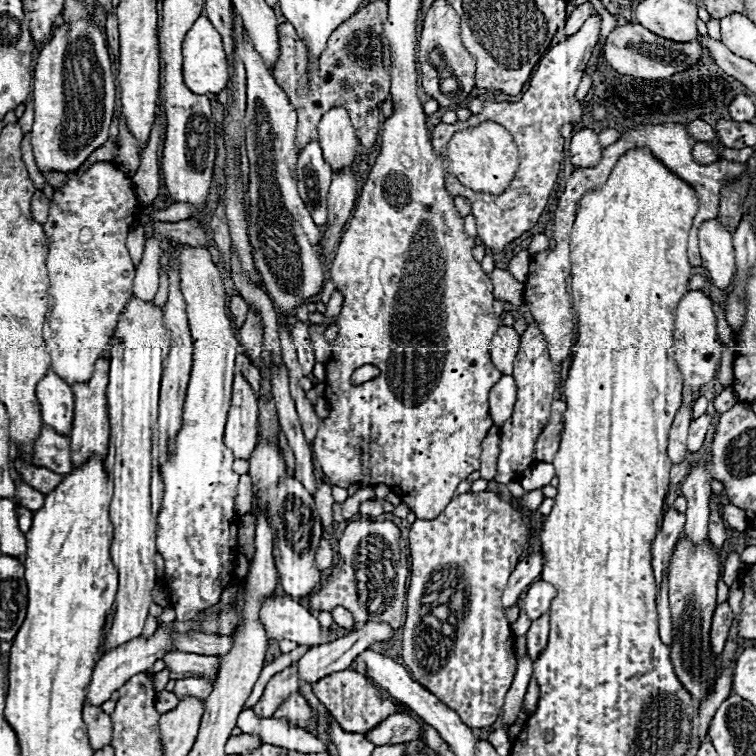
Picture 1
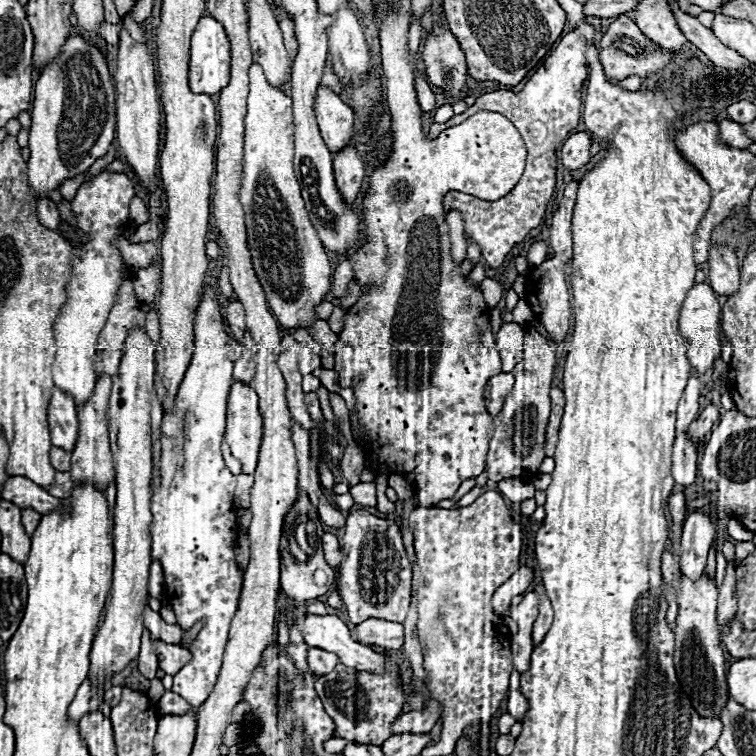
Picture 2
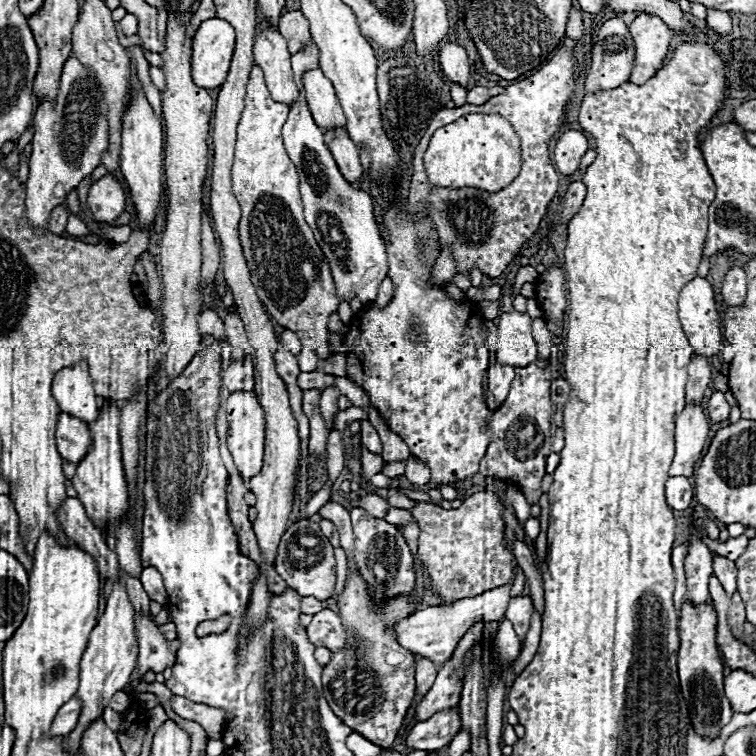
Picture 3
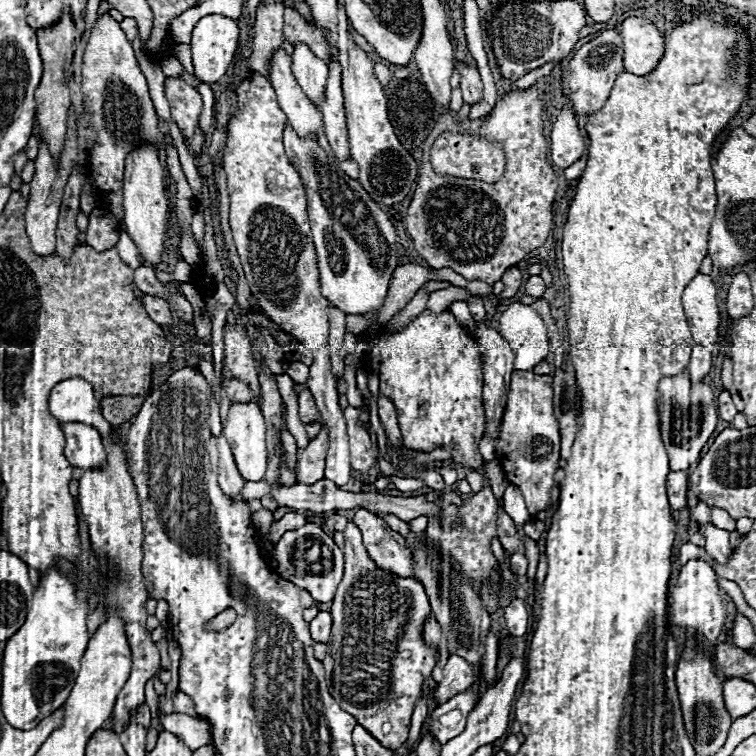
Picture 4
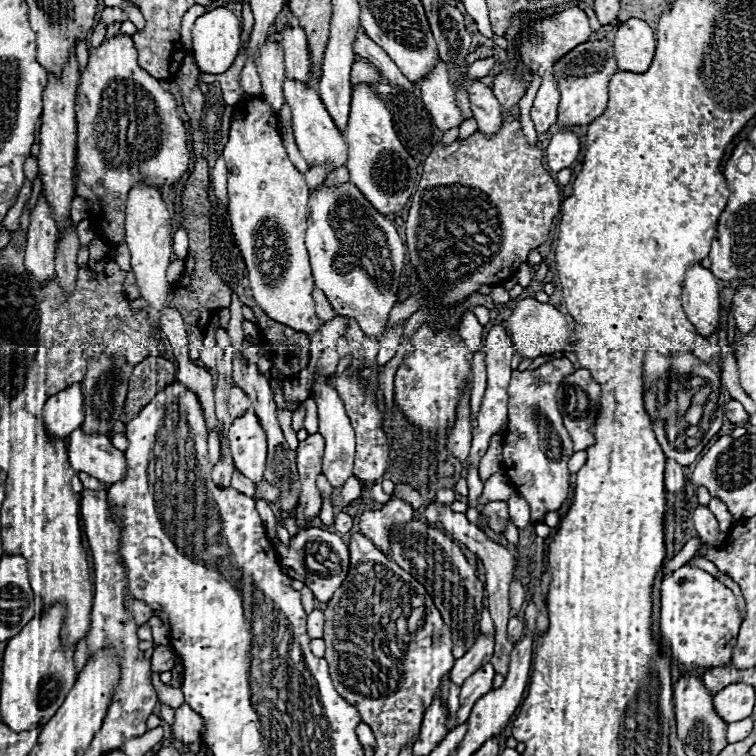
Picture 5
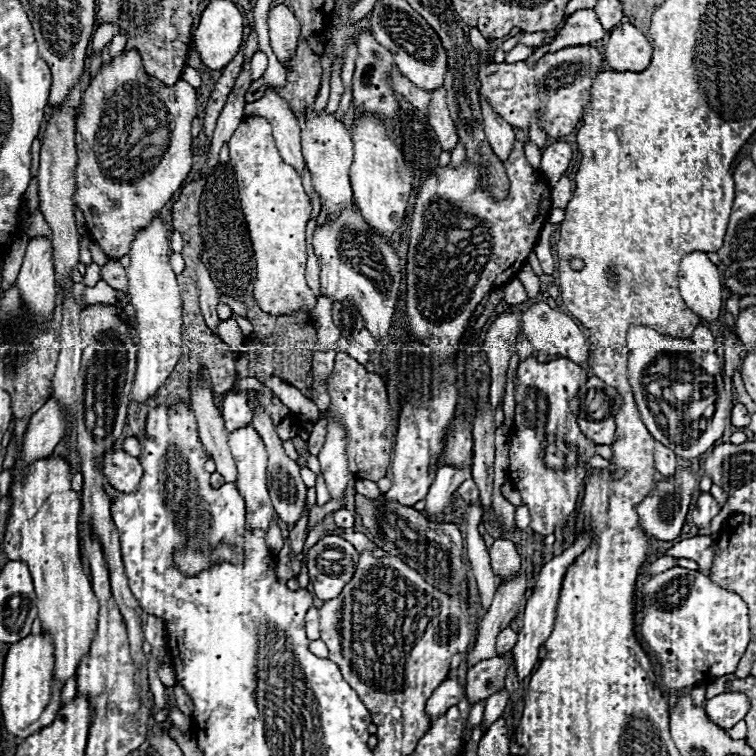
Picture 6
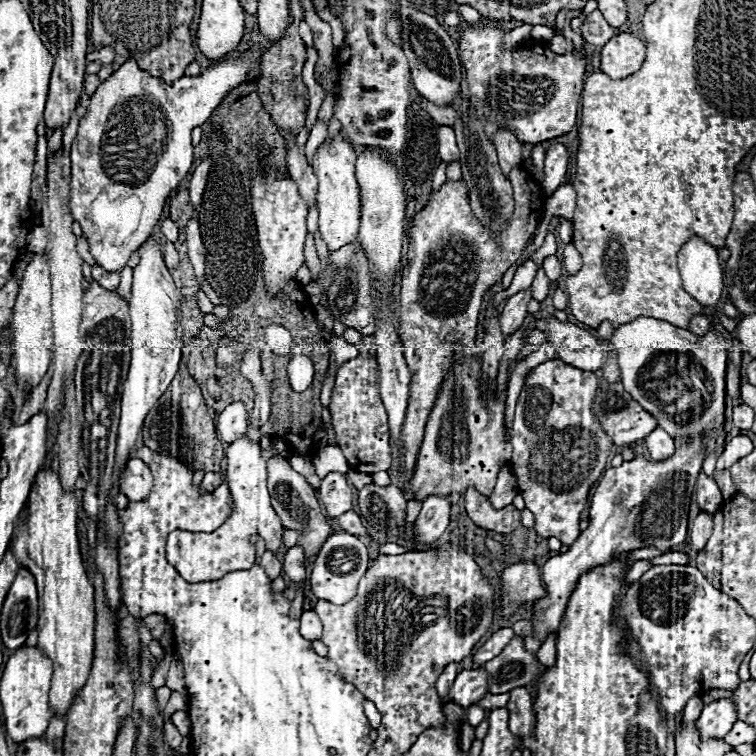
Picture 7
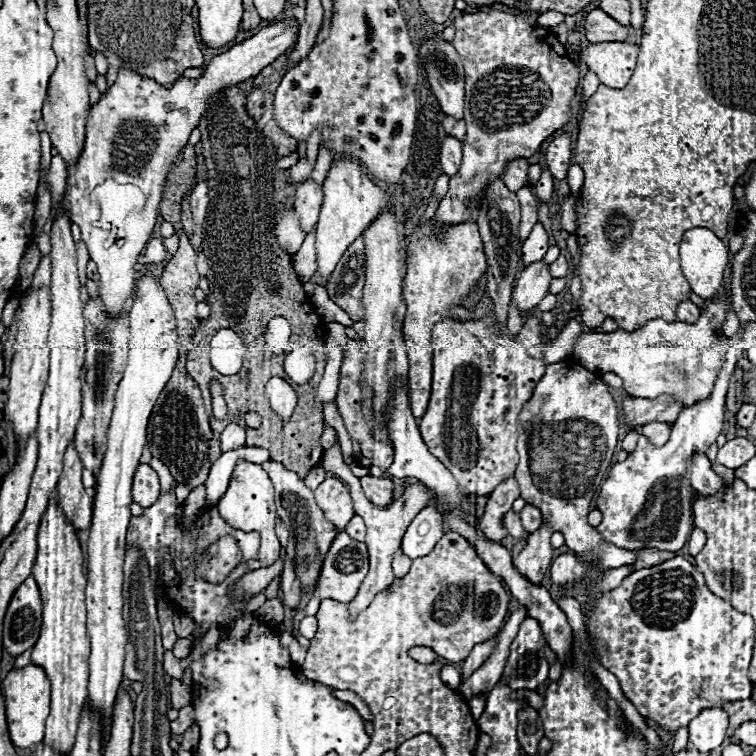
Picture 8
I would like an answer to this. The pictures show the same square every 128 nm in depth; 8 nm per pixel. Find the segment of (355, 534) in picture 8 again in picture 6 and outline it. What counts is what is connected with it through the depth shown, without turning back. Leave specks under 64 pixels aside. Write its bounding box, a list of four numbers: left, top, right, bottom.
[334,508,354,530]

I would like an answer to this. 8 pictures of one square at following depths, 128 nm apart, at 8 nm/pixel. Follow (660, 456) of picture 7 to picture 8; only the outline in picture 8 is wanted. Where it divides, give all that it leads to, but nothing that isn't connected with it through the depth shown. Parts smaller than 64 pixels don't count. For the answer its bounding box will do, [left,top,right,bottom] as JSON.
[642,422,670,444]

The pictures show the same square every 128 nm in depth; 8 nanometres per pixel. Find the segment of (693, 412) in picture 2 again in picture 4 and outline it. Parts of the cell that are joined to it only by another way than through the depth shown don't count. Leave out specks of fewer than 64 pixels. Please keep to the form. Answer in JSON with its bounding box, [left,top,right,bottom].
[688,346,712,382]

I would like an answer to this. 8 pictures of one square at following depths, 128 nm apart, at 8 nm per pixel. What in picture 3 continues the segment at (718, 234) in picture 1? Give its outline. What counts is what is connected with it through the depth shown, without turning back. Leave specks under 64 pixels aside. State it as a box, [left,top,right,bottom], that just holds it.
[722,268,746,306]

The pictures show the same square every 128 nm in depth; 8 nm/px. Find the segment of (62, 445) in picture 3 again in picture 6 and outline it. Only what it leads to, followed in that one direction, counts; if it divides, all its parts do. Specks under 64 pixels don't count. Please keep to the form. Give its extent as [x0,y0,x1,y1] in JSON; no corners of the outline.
[100,450,142,494]

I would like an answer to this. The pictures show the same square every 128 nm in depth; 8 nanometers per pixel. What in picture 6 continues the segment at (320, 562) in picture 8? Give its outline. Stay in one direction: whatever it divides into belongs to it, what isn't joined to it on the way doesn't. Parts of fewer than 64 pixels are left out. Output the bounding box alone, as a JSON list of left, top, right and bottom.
[252,402,306,526]

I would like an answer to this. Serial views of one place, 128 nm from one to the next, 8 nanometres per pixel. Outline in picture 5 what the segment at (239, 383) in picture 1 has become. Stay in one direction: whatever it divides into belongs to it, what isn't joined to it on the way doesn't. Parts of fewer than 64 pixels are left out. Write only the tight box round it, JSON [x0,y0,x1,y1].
[228,412,266,482]

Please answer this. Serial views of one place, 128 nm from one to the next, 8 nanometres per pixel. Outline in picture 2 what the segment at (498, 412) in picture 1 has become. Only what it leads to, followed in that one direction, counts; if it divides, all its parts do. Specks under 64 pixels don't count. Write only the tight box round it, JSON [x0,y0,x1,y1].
[484,372,514,416]

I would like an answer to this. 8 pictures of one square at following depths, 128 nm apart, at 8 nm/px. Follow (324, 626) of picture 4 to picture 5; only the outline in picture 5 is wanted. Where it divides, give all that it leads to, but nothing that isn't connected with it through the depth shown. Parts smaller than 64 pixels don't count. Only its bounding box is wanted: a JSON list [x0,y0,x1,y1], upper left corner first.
[308,610,324,638]

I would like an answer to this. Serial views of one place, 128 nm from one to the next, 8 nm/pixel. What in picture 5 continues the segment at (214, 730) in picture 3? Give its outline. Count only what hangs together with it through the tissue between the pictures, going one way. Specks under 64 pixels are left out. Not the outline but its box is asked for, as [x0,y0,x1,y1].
[152,674,184,710]

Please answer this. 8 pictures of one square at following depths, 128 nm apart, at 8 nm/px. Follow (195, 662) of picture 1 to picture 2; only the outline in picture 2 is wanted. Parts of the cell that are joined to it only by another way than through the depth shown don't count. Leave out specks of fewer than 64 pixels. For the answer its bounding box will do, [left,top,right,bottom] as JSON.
[152,640,190,676]

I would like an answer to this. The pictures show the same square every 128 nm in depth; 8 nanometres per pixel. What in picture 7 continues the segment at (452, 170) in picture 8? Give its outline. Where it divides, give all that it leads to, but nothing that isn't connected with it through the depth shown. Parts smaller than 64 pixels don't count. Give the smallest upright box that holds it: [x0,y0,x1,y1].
[438,126,460,164]

